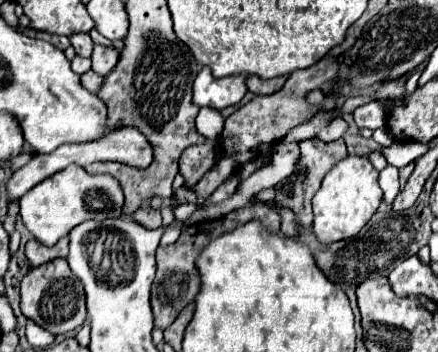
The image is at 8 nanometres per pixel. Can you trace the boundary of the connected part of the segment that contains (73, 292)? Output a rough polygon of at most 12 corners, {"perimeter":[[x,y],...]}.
{"perimeter":[[65,259],[29,269],[21,313],[53,335],[85,323]]}

